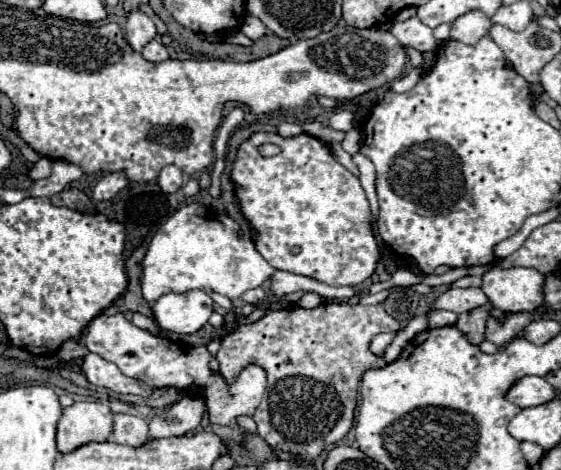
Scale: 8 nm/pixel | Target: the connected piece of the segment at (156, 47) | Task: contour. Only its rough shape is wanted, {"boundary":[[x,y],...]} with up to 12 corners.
{"boundary":[[152,41],[142,49],[142,57],[154,63],[166,61],[166,47]]}

